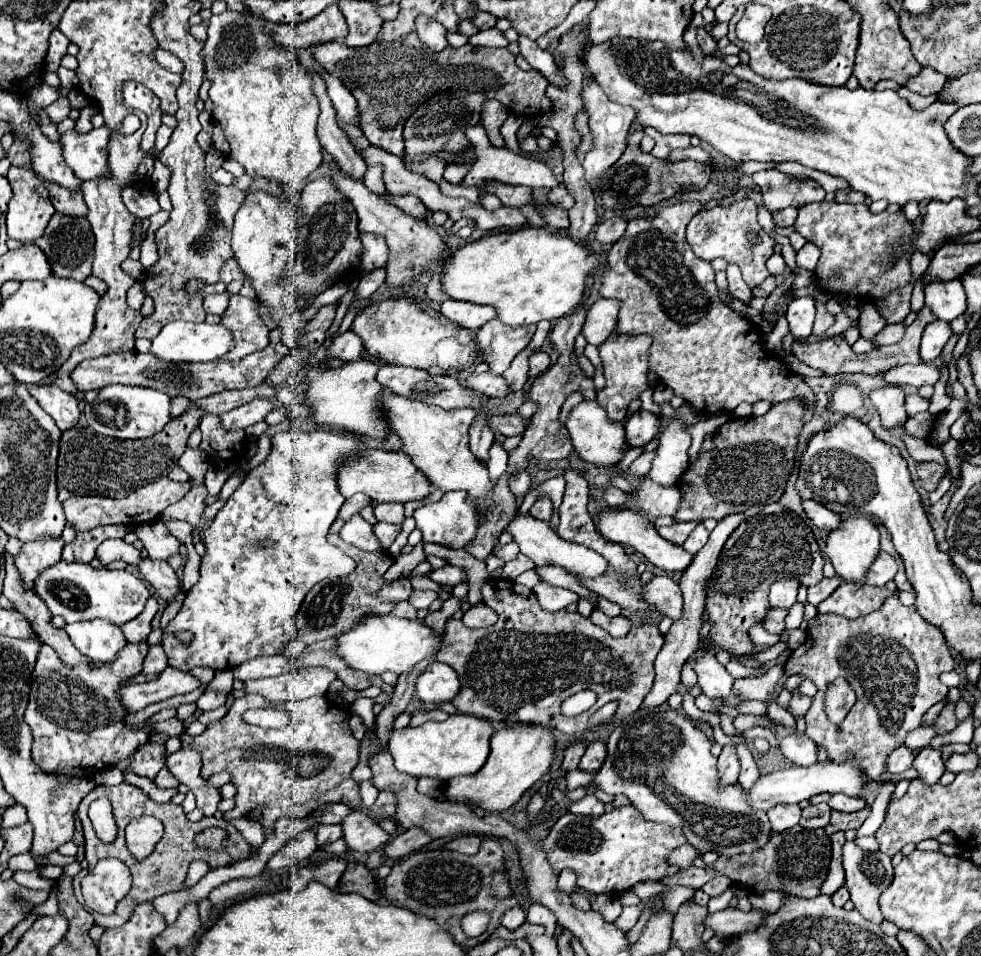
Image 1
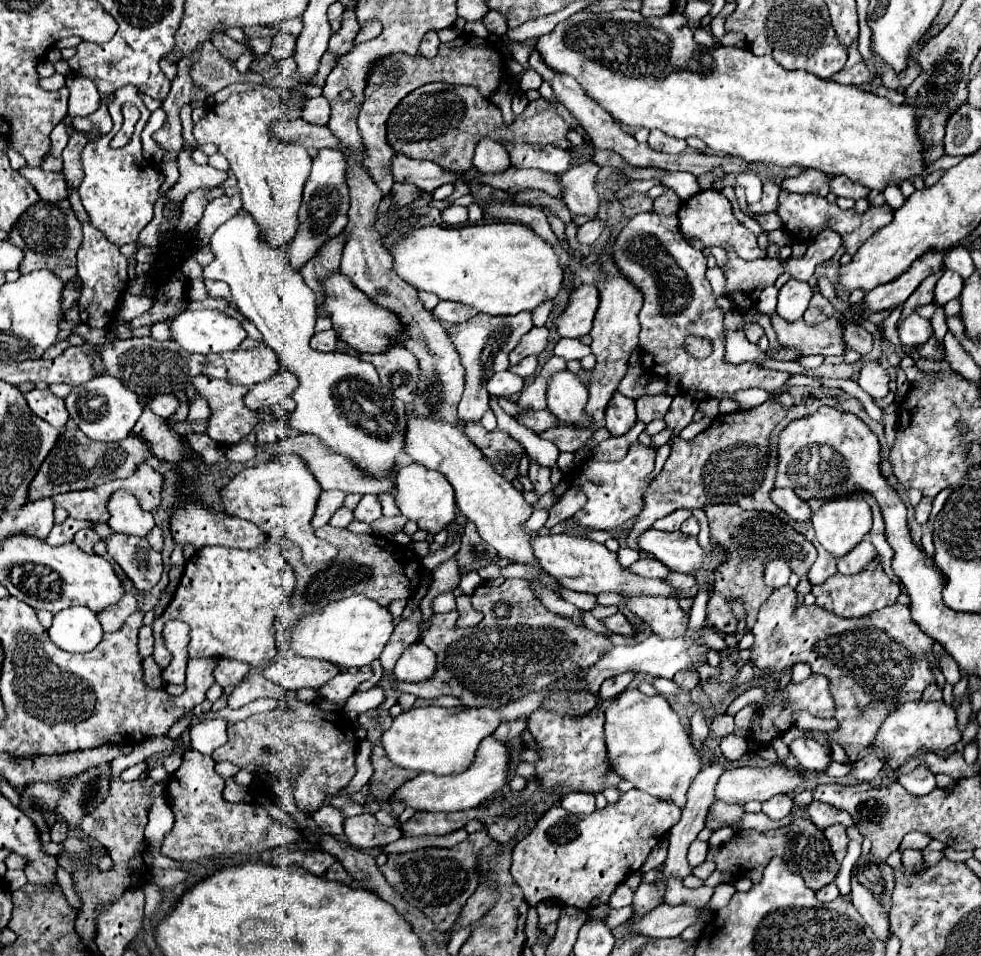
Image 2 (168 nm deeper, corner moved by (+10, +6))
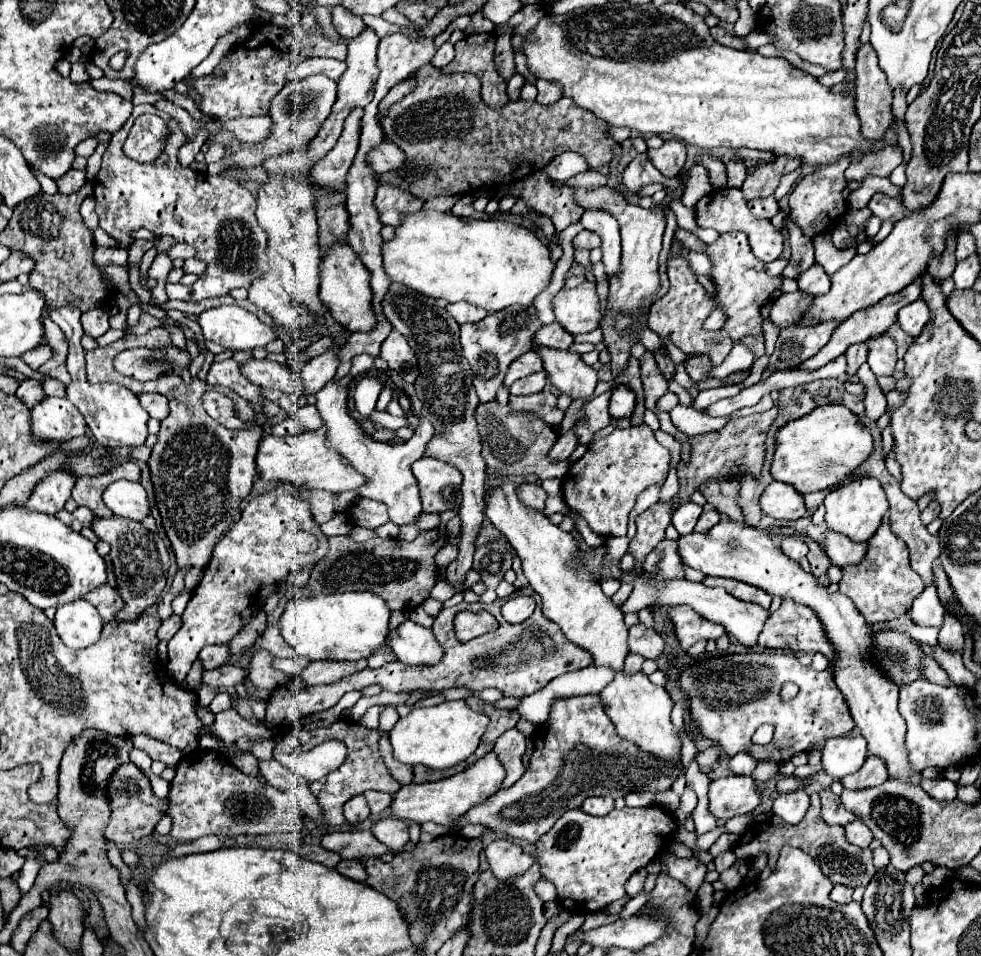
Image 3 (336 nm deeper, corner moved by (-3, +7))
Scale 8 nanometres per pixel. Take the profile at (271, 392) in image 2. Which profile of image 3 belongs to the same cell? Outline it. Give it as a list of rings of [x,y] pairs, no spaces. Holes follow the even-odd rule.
[[[334,344],[328,352],[320,354],[318,358],[312,358],[304,364],[300,370],[302,384],[304,384],[304,394],[316,394],[326,382],[330,382],[336,374],[338,366],[338,344]]]

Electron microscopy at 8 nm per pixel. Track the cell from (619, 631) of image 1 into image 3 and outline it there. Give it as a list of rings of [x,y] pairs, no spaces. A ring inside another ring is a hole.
[[[634,624],[628,634],[628,648],[632,654],[640,654],[644,658],[656,660],[662,654],[664,640],[654,628],[646,628],[644,624]]]

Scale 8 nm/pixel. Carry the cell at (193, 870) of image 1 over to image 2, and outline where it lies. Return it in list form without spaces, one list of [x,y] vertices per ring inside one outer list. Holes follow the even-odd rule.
[[[187,749],[181,755],[181,767],[169,777],[167,803],[175,815],[173,829],[163,837],[161,853],[179,861],[197,861],[205,855],[235,855],[235,853],[261,853],[283,843],[297,841],[301,835],[275,821],[269,813],[255,803],[229,803],[223,799],[223,777],[215,773],[211,755]]]

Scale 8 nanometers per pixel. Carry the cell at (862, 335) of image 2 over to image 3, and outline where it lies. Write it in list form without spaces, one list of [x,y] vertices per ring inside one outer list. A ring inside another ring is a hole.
[[[866,342],[852,344],[852,346],[846,350],[846,358],[848,358],[848,372],[846,372],[846,374],[848,374],[848,376],[856,374],[856,368],[866,362],[866,356],[868,356]]]

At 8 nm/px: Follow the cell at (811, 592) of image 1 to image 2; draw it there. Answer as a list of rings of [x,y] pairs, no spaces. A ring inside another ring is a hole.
[[[813,541],[813,545],[817,547],[819,555],[817,555],[817,561],[813,563],[813,567],[811,567],[811,571],[809,571],[807,577],[809,577],[809,581],[813,585],[821,585],[827,577],[831,577],[831,575],[837,573],[837,569],[835,569],[835,557],[829,551],[825,551],[817,541]]]

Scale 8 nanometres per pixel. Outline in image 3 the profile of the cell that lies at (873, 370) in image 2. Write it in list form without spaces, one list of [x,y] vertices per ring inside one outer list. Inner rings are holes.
[[[888,334],[870,338],[868,364],[876,376],[894,376],[896,372],[896,344]]]

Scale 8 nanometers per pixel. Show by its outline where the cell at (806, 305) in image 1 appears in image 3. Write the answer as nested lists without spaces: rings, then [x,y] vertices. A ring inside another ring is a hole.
[[[814,264],[810,270],[800,274],[796,282],[798,282],[800,292],[806,292],[810,296],[822,296],[830,290],[830,278],[826,276],[826,272],[820,264]]]

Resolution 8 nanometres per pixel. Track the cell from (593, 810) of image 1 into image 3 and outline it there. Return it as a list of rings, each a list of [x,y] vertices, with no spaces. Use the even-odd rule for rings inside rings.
[[[586,798],[580,808],[582,812],[592,814],[592,816],[604,816],[614,808],[614,800],[612,798]]]

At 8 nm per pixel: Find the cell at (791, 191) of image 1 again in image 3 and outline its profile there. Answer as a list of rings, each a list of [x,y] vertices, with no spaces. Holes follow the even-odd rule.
[[[884,148],[882,152],[868,152],[862,158],[850,158],[850,166],[844,172],[846,182],[862,182],[866,176],[890,176],[890,172],[902,162],[900,148]]]

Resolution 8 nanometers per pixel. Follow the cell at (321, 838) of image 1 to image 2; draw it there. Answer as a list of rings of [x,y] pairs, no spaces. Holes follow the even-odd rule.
[[[323,805],[315,815],[311,815],[315,819],[315,823],[329,835],[341,835],[343,833],[343,823],[345,823],[345,815],[335,809],[333,805]]]

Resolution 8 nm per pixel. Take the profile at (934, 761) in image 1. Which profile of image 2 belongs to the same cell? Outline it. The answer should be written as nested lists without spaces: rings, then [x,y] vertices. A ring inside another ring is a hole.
[[[917,767],[915,771],[899,777],[899,783],[911,793],[911,795],[927,795],[931,793],[937,783],[935,783],[935,775],[927,769],[927,767]]]

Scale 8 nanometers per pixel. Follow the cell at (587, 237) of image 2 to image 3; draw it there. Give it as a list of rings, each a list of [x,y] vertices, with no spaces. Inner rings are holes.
[[[582,230],[582,232],[574,238],[574,242],[572,242],[572,244],[574,244],[574,246],[578,246],[578,248],[594,250],[594,248],[600,248],[600,246],[602,246],[602,240],[600,240],[600,236],[598,236],[596,232]]]

